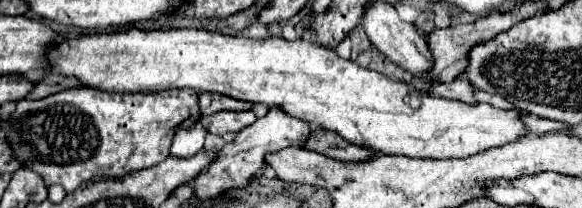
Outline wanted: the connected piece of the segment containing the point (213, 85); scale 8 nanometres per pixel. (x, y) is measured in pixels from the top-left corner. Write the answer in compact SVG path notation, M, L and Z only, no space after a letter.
M129 29L129 31L121 31L121 33L99 33L99 35L85 35L83 39L67 39L61 45L57 45L55 49L51 49L47 53L47 63L49 69L53 73L61 73L61 75L73 75L77 79L81 79L87 87L95 87L101 91L113 91L113 93L155 93L155 91L165 91L171 87L189 87L195 91L211 91L211 93L221 93L221 95L231 95L233 99L241 99L241 101L249 101L249 103L263 103L267 107L281 107L287 115L297 117L301 121L307 121L311 125L317 127L325 127L329 131L339 133L341 137L345 137L349 143L361 145L361 147L371 147L373 151L377 151L379 155L407 155L407 157L429 157L429 159L453 159L453 157L469 157L475 155L479 151L491 149L491 147L499 147L505 143L515 141L517 137L525 135L527 129L523 127L523 121L519 119L519 115L515 111L501 111L495 109L487 103L479 103L479 105L467 105L461 101L449 101L449 99L441 99L441 97L433 97L427 93L417 91L419 97L419 107L413 109L409 103L405 103L405 83L401 81L393 81L377 71L365 69L361 65L357 65L355 61L349 59L341 59L335 51L319 45L319 43L309 43L303 39L297 41L285 41L281 37L269 37L269 39L247 39L247 37L231 37L231 35L223 35L223 33L213 33L213 31L205 31L205 29L169 29L169 31L139 31L139 29Z

